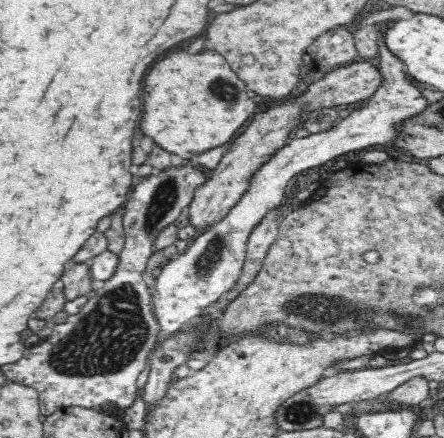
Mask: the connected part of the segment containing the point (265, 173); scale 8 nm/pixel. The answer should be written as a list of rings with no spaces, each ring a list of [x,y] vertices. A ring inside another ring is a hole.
[[[392,20],[376,23],[376,66],[382,75],[382,82],[376,93],[369,98],[366,107],[349,113],[329,130],[302,138],[292,136],[259,167],[239,202],[231,207],[218,223],[198,232],[190,241],[185,253],[173,257],[171,262],[157,272],[157,294],[152,298],[151,305],[155,306],[153,311],[160,329],[170,334],[178,331],[190,319],[198,318],[202,311],[222,294],[232,289],[240,277],[246,259],[250,234],[260,225],[268,211],[278,209],[282,205],[286,195],[284,189],[295,175],[322,165],[328,159],[354,154],[370,145],[394,145],[402,125],[408,119],[414,119],[426,111],[428,100],[420,95],[420,91],[414,85],[408,83],[404,76],[404,62],[386,46],[385,34],[392,23]]]

